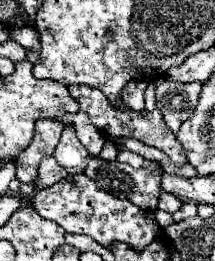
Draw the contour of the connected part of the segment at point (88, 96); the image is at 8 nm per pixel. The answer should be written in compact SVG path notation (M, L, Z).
M70 85L68 89L70 89L70 95L80 103L80 111L88 113L90 121L106 137L132 137L132 139L140 139L146 145L152 145L152 147L158 147L160 151L164 151L170 157L170 161L176 163L176 165L186 165L188 163L184 147L176 141L176 137L172 135L172 131L164 123L160 109L154 109L154 111L148 111L148 113L146 111L140 111L140 113L138 111L116 111L116 109L112 109L110 101L98 89L92 89L92 87L86 87L86 85Z

